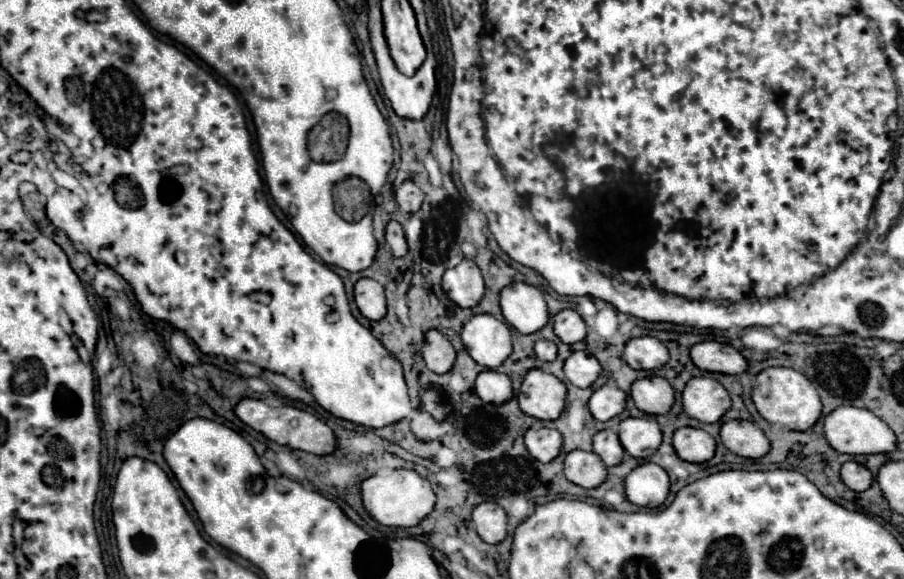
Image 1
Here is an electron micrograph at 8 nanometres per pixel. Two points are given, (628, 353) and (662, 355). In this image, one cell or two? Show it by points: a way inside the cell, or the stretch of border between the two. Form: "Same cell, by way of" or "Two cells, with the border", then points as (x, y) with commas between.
Same cell, by way of (645, 355)

